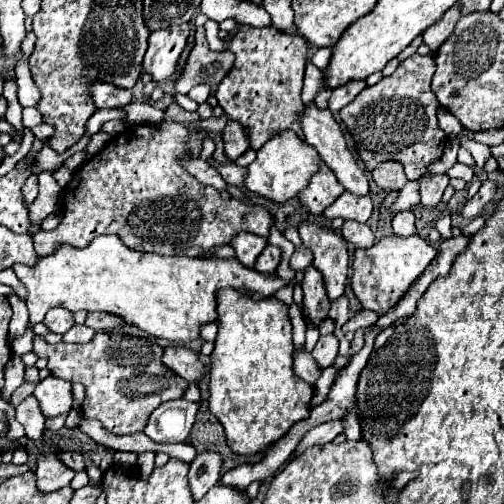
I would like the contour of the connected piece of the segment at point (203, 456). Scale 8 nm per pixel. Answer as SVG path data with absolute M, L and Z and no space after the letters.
M200 451L196 459L190 463L190 485L194 491L194 499L200 499L210 487L214 487L222 475L224 459L218 451Z

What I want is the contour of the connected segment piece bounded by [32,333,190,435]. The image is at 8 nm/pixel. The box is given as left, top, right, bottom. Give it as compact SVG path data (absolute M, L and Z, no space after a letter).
M96 333L90 343L56 343L50 345L44 337L34 335L34 349L38 357L48 359L52 375L86 387L86 399L82 405L84 419L96 419L112 435L142 433L150 413L170 401L180 399L190 385L184 377L176 375L162 363L162 347L144 337L132 337L122 333Z

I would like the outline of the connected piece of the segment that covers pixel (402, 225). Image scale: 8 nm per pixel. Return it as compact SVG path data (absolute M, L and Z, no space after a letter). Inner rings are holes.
M402 211L392 219L392 231L398 237L410 237L416 233L416 217L412 211Z

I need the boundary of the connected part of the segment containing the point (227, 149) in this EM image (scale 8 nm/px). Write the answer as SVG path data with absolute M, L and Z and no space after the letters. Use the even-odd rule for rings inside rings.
M228 121L224 133L222 133L222 141L224 141L224 153L234 161L236 157L240 157L244 151L248 151L250 147L250 137L248 131L238 123L238 121Z

